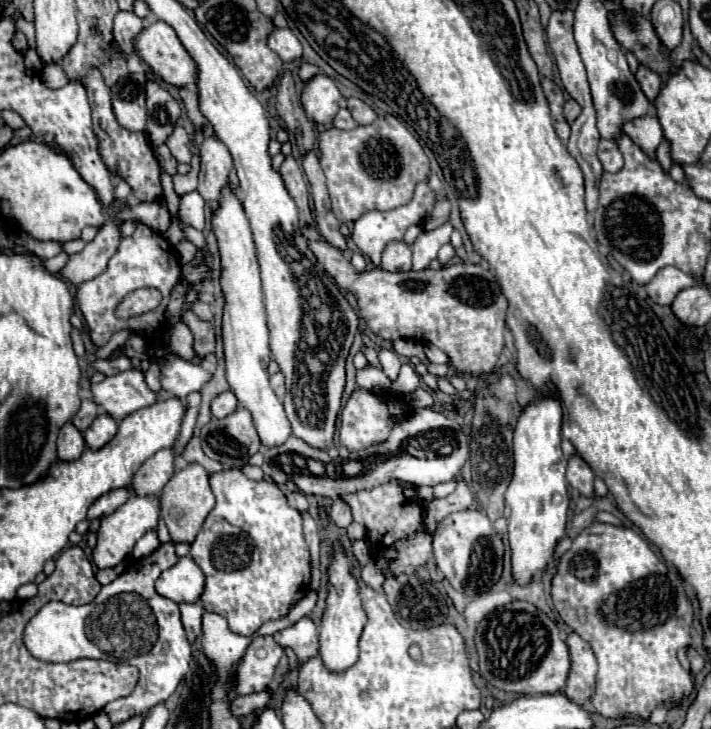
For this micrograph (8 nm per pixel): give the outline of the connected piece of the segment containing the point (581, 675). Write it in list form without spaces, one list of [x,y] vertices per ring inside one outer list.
[[[568,634],[566,638],[572,668],[564,686],[564,696],[576,700],[576,704],[588,704],[596,690],[596,658],[588,642],[578,634]]]

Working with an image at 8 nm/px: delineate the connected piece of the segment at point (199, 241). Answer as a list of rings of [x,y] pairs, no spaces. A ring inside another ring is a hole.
[[[180,222],[180,228],[184,230],[184,238],[192,240],[192,244],[196,244],[196,248],[198,248],[198,250],[202,250],[202,248],[204,248],[206,240],[204,240],[204,236],[202,236],[202,232],[200,232],[200,230],[196,230],[196,228],[188,226],[188,224],[182,224],[182,222]]]

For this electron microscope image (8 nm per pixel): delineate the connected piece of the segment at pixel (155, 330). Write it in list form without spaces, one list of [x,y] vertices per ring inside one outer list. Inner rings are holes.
[[[136,222],[134,234],[120,242],[120,246],[118,246],[116,254],[110,258],[106,270],[100,276],[76,286],[76,304],[86,320],[86,328],[88,328],[88,336],[90,336],[92,344],[100,348],[106,344],[106,338],[112,338],[118,330],[130,330],[136,336],[144,338],[152,348],[160,346],[162,334],[168,330],[164,314],[166,314],[166,306],[170,302],[170,292],[180,282],[180,278],[182,278],[182,266],[180,266],[180,260],[176,260],[176,252],[172,252],[170,242],[162,234],[154,232],[150,226]],[[144,286],[154,286],[162,292],[164,300],[160,302],[158,310],[148,312],[144,316],[130,318],[130,320],[116,318],[114,316],[116,304],[128,292],[132,292],[136,288],[144,288]]]

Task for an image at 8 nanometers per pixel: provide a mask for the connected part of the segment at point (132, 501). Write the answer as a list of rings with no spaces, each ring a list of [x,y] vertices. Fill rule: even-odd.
[[[130,496],[124,506],[114,514],[102,518],[98,530],[98,544],[94,548],[94,562],[98,568],[116,568],[126,556],[132,554],[134,544],[150,530],[156,530],[160,520],[160,498],[158,496]]]

